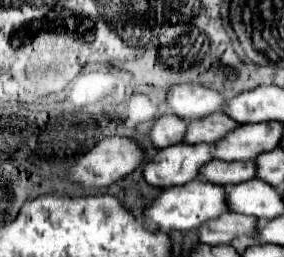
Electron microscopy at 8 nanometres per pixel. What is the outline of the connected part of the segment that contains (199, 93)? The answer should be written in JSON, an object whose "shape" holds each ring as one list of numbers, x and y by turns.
{"shape":[[177,84,167,92,167,106,183,120,195,120,221,110,223,96,201,84]]}

